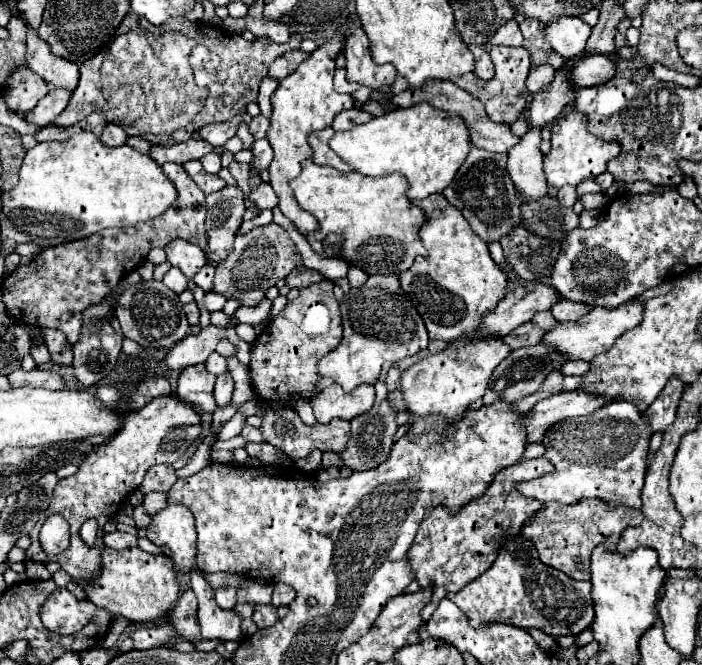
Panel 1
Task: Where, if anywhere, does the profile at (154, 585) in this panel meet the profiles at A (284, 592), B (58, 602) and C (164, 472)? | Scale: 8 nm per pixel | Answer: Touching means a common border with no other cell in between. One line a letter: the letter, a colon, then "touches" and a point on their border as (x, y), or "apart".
A: apart
B: touches (92, 602)
C: apart

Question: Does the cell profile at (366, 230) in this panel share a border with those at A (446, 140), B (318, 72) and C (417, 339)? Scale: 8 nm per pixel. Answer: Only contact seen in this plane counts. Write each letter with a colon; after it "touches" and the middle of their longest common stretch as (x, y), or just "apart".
A: touches (388, 175)
B: touches (299, 203)
C: touches (384, 274)

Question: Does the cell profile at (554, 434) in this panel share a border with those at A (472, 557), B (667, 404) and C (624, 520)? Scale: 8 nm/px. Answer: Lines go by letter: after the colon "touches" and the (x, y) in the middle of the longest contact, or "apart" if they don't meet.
A: touches (534, 479)
B: touches (647, 421)
C: touches (596, 498)

